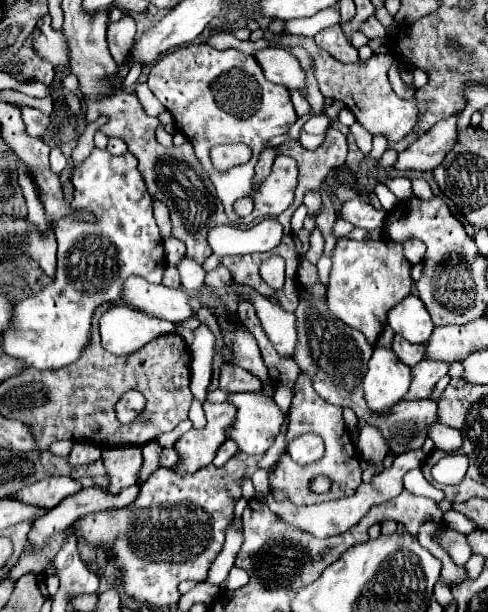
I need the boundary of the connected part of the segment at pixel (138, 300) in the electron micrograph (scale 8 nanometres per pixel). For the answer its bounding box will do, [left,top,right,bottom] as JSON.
[122,276,194,322]

